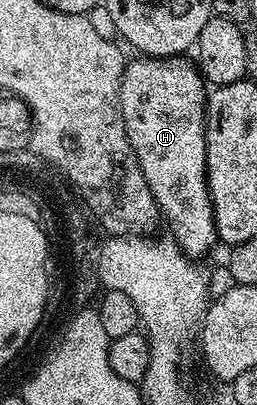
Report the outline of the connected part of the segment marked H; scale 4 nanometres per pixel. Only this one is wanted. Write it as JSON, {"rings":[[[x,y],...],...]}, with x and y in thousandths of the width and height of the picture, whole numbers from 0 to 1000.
{"rings":[[[556,136],[525,143],[533,151],[502,148],[482,163],[482,183],[467,190],[467,281],[482,296],[482,321],[506,348],[506,363],[537,393],[537,412],[553,412],[553,432],[568,437],[568,452],[607,494],[607,509],[623,514],[626,538],[654,543],[654,565],[665,593],[704,615],[724,632],[751,640],[782,640],[825,615],[825,602],[844,602],[840,553],[833,551],[833,521],[825,494],[809,479],[809,415],[802,412],[802,333],[794,331],[794,304],[802,296],[802,262],[809,257],[809,230],[802,202],[778,188],[774,168],[728,138],[693,141],[564,141]]]}

